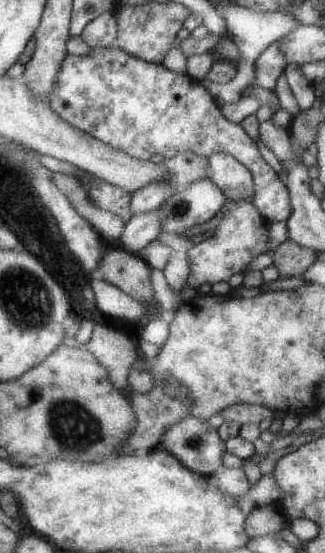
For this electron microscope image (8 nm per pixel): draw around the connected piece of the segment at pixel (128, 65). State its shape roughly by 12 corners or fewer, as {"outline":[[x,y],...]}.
{"outline":[[112,47],[67,54],[46,101],[128,157],[228,154],[250,203],[286,186],[196,79]]}

